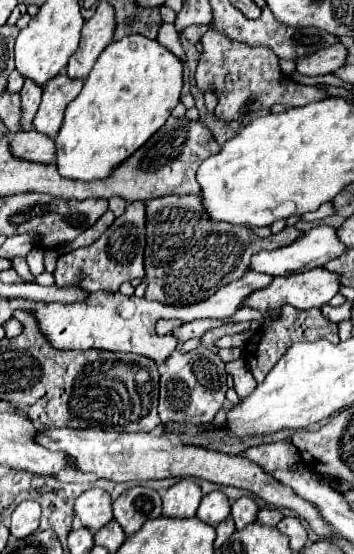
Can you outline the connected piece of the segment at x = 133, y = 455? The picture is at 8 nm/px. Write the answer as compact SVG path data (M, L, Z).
M49 428L35 434L35 442L49 448L49 450L61 450L73 460L73 468L79 472L91 472L97 474L97 478L107 478L113 482L131 482L131 480L157 480L157 478L205 478L223 486L235 486L253 492L263 502L275 506L275 508L289 508L295 510L301 518L309 522L309 526L319 536L333 534L323 520L319 520L319 512L307 504L307 500L299 500L291 488L279 484L277 480L271 480L263 472L263 468L255 462L251 462L245 456L227 456L215 450L185 446L179 440L165 438L159 434L127 434L127 432L103 432L97 428L91 430L71 430L71 428Z

